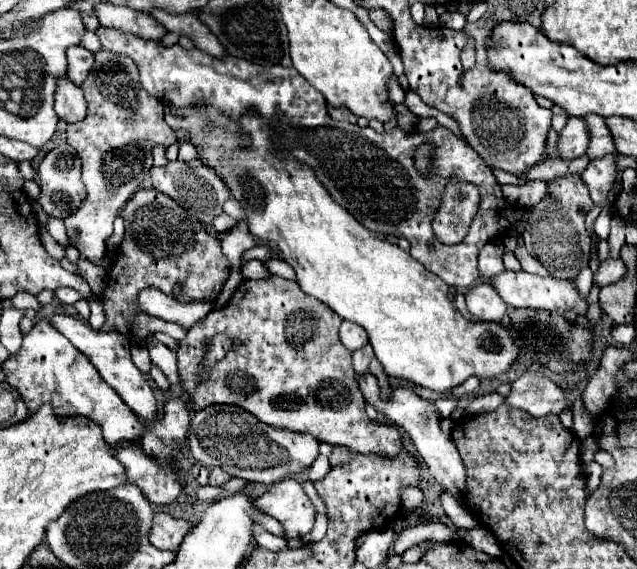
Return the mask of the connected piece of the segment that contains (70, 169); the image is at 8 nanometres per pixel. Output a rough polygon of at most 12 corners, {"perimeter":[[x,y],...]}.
{"perimeter":[[54,148],[38,166],[40,206],[68,218],[86,188],[80,156]]}

